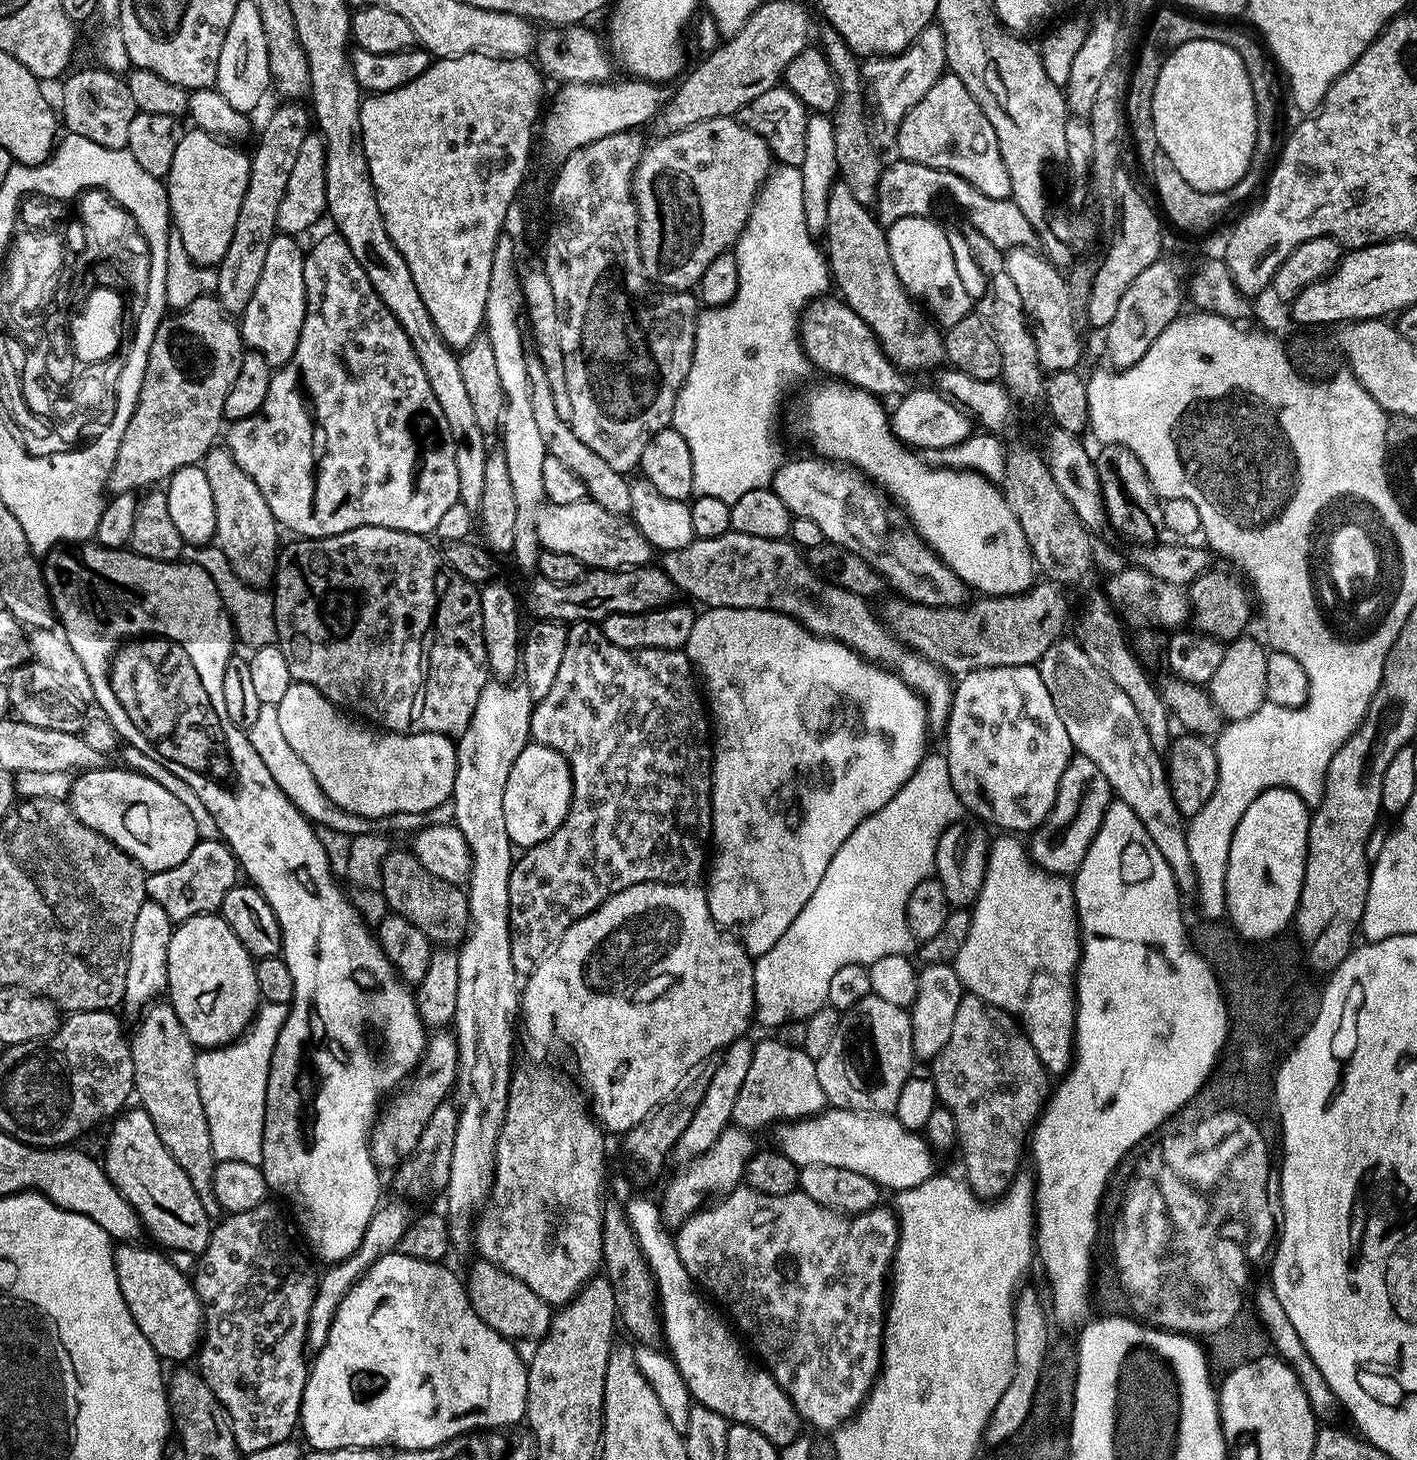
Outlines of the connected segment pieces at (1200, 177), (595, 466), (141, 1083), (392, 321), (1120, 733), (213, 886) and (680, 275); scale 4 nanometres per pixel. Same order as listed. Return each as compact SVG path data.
M1189 38L1185 44L1169 52L1154 86L1154 135L1159 151L1174 162L1178 174L1194 186L1194 190L1224 192L1236 185L1252 166L1256 149L1256 103L1250 86L1250 74L1242 66L1242 58L1230 46L1213 40Z
M536 354L529 355L526 362L526 378L530 382L530 403L534 413L534 419L538 425L538 431L542 437L542 446L546 446L549 456L559 458L564 465L570 466L578 478L582 478L582 486L587 499L598 502L602 510L610 510L615 516L628 516L631 513L630 506L630 480L625 473L611 468L602 457L594 454L578 434L574 434L571 423L562 420L557 411L557 403L554 398L553 387L550 386L546 376L546 367L543 366Z
M153 1002L143 1009L142 1015L144 1017L136 1024L136 1033L131 1033L130 1036L134 1062L134 1092L138 1097L139 1107L144 1108L146 1114L150 1114L150 1122L154 1122L158 1138L162 1138L162 1146L166 1146L166 1150L174 1154L178 1166L186 1170L186 1178L190 1178L190 1186L194 1186L199 1194L206 1214L209 1218L219 1217L222 1209L218 1198L212 1195L212 1179L217 1159L212 1152L202 1094L198 1094L198 1049L190 1034L186 1034L186 1026L182 1026L170 1002Z
M339 234L324 236L311 249L307 249L304 258L304 281L306 282L306 314L302 322L302 334L298 338L298 346L281 368L275 369L270 382L270 390L266 394L266 402L262 402L260 411L250 418L231 421L226 428L228 440L226 446L230 454L234 454L234 462L254 478L254 486L262 490L262 498L266 498L266 506L270 506L270 514L274 514L276 523L281 529L288 528L300 538L319 538L321 536L337 536L346 530L354 530L361 526L382 526L390 530L403 532L435 533L438 522L450 506L458 503L458 469L454 463L454 438L450 430L450 422L446 422L446 414L442 414L442 406L438 406L438 398L434 398L434 390L430 390L430 381L426 379L426 370L422 370L422 362L418 362L418 354L414 354L414 346L410 346L410 338L406 338L406 330L398 326L398 318L386 310L382 298L370 286L370 278L366 278L366 270L358 266L358 258L350 254L350 246Z
M1061 638L1055 640L1042 654L1038 665L1042 674L1042 682L1046 682L1046 690L1050 690L1050 698L1058 710L1058 718L1062 718L1062 726L1066 726L1066 734L1070 734L1070 742L1073 749L1079 755L1090 758L1090 762L1098 765L1098 770L1106 774L1106 782L1110 782L1113 797L1119 803L1130 806L1134 814L1138 814L1138 822L1146 826L1146 834L1150 834L1154 846L1158 846L1158 854L1166 858L1170 870L1174 874L1176 888L1180 891L1181 897L1188 898L1197 891L1195 870L1190 860L1189 847L1187 846L1186 818L1178 810L1178 806L1172 797L1172 791L1168 785L1168 769L1165 757L1150 742L1150 734L1146 734L1146 726L1142 726L1142 718L1138 718L1138 710L1134 710L1130 698L1094 662L1090 662L1086 650L1076 643L1072 638Z
M220 838L197 839L194 850L190 850L186 862L170 866L170 870L149 872L144 877L144 894L147 899L158 902L173 922L189 920L195 916L219 913L222 898L238 883L238 865L232 849Z
M731 116L710 118L706 122L694 122L694 126L690 126L686 130L678 130L674 134L662 136L653 141L653 144L651 141L645 147L644 153L640 156L640 160L632 172L632 200L636 204L638 214L636 225L638 226L638 246L642 266L648 279L665 290L692 290L699 285L702 274L706 274L706 266L710 266L710 262L714 262L714 258L718 258L723 252L729 251L742 234L752 204L756 201L756 193L760 191L761 184L774 167L772 151L766 146L766 142L762 142L762 138L758 138L758 134L754 134L745 124L741 124L739 119Z

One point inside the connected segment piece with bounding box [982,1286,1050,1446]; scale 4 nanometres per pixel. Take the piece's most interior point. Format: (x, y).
(1031, 1348)

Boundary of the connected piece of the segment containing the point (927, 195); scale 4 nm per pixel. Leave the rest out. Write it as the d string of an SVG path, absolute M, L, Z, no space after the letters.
M899 158L893 159L892 165L885 167L880 174L880 181L876 187L876 202L874 215L881 225L887 226L898 222L898 218L910 218L911 216L928 216L931 208L935 206L936 199L940 195L949 196L958 207L964 211L964 220L972 224L983 237L995 246L1003 250L1009 248L1026 248L1035 245L1037 229L1026 222L1026 214L1018 210L1018 206L1011 198L986 198L982 190L970 186L966 178L962 178L953 172L947 172L944 168L931 168L922 166L918 162L910 162Z

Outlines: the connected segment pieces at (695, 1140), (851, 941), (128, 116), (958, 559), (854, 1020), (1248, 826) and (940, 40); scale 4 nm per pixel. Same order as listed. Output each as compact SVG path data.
M748 1038L735 1040L733 1044L723 1049L719 1060L720 1065L713 1070L712 1077L707 1077L704 1097L698 1110L694 1110L694 1118L690 1118L690 1126L686 1126L686 1130L682 1130L682 1138L678 1138L676 1143L674 1156L675 1159L680 1159L680 1162L693 1160L695 1156L701 1156L703 1152L710 1150L710 1146L714 1146L714 1142L718 1142L718 1134L725 1132L732 1124L734 1102L738 1098L738 1090L742 1090L742 1082L746 1082L750 1062L754 1062L753 1041L748 1041Z
M925 755L902 790L898 790L898 794L894 794L882 810L870 814L870 818L862 821L854 834L842 842L838 854L830 858L830 866L826 866L826 874L822 874L822 882L818 882L818 890L810 894L810 902L806 902L798 918L790 922L790 930L786 930L786 934L782 934L770 950L755 957L752 969L756 999L754 1020L757 1025L780 1028L795 1020L803 1022L828 1004L830 978L834 978L834 970L851 964L867 966L878 962L878 958L886 958L886 954L908 954L913 951L914 941L906 922L906 902L914 886L933 875L938 838L942 838L942 834L961 816L962 805L954 790L954 782L950 782L947 755Z
M103 66L95 67L84 68L76 73L73 71L63 77L64 89L60 92L60 104L58 100L63 127L65 124L68 132L90 138L90 142L98 142L98 146L127 148L130 122L134 122L137 114L134 98L130 98L127 83L117 73L110 72Z
M836 378L816 384L804 396L804 432L812 443L811 451L817 457L843 462L859 468L869 480L875 482L902 509L916 533L940 555L940 560L962 578L969 589L984 596L1019 596L1033 587L1034 559L1026 534L1018 518L1008 505L1005 493L993 481L979 472L954 468L932 467L913 449L907 447L892 433L889 409L883 408L881 397L854 388Z
M870 995L858 1006L841 1015L838 1034L830 1050L815 1060L818 1086L832 1108L869 1114L892 1114L898 1106L902 1082L914 1067L912 1017L909 1009L899 1008L883 998Z
M1271 788L1246 807L1230 842L1225 874L1226 920L1236 927L1235 935L1239 939L1245 942L1268 942L1264 940L1274 939L1287 924L1289 927L1293 923L1296 908L1300 905L1304 863L1308 857L1309 819L1309 805L1298 793L1287 788Z
M938 26L922 29L916 36L916 42L903 52L897 52L895 56L868 58L861 63L860 78L866 82L862 88L863 95L874 121L875 139L881 145L891 145L895 141L902 118L906 118L909 110L922 102L926 90L930 90L930 86L934 86L934 82L938 82L938 78L945 75L945 72L944 35Z

